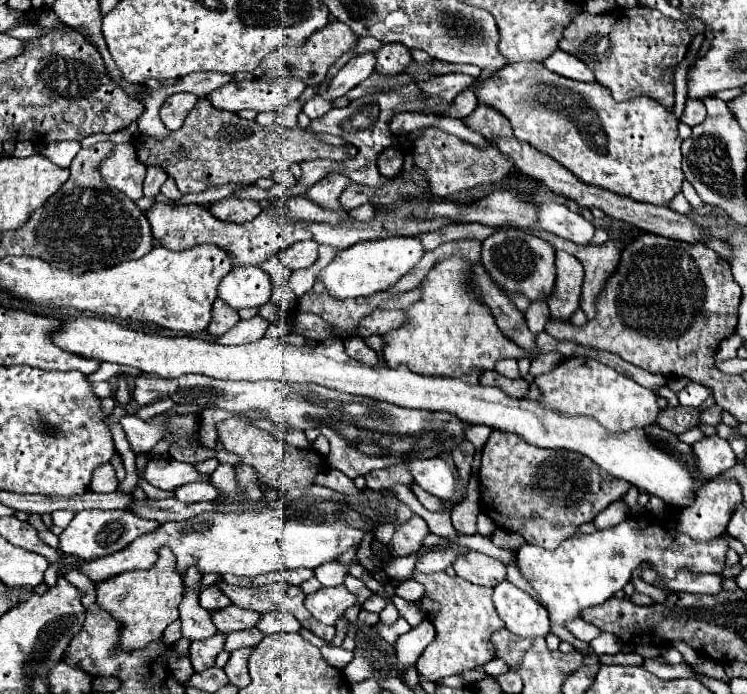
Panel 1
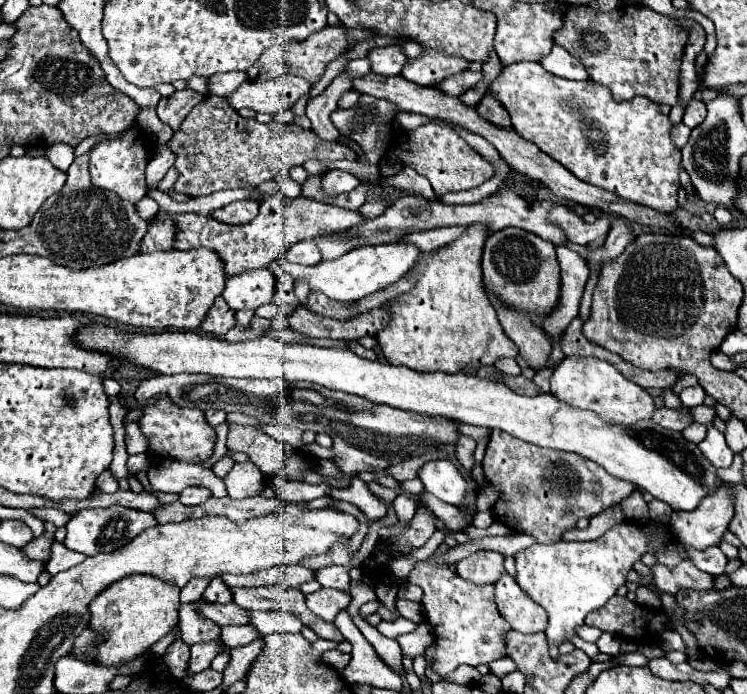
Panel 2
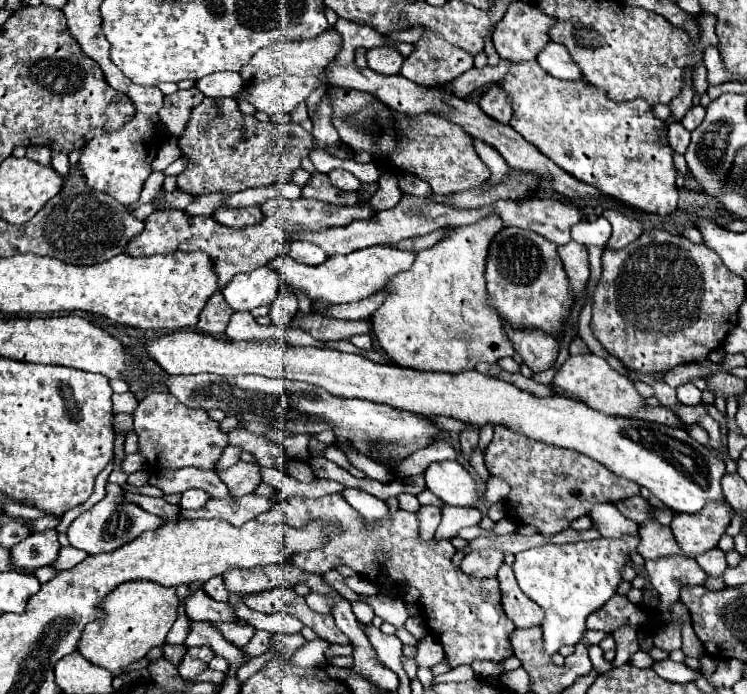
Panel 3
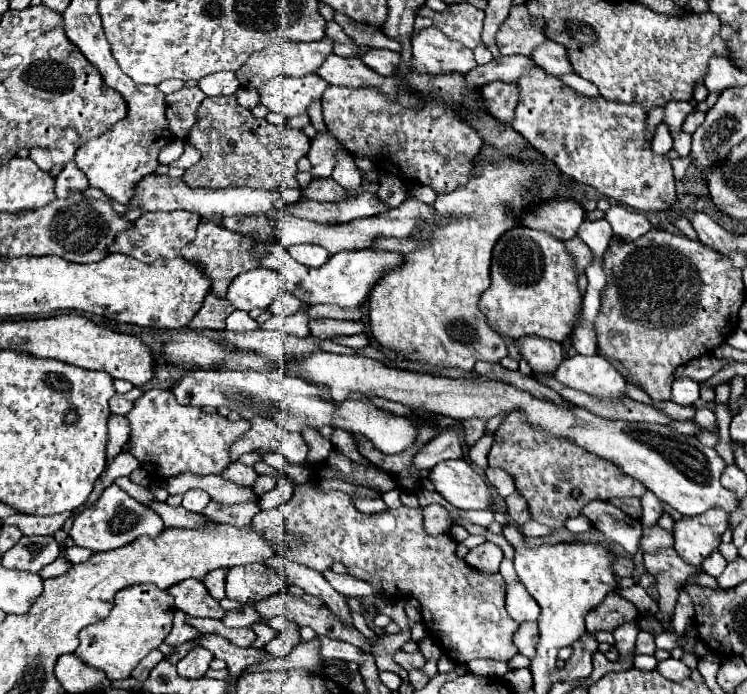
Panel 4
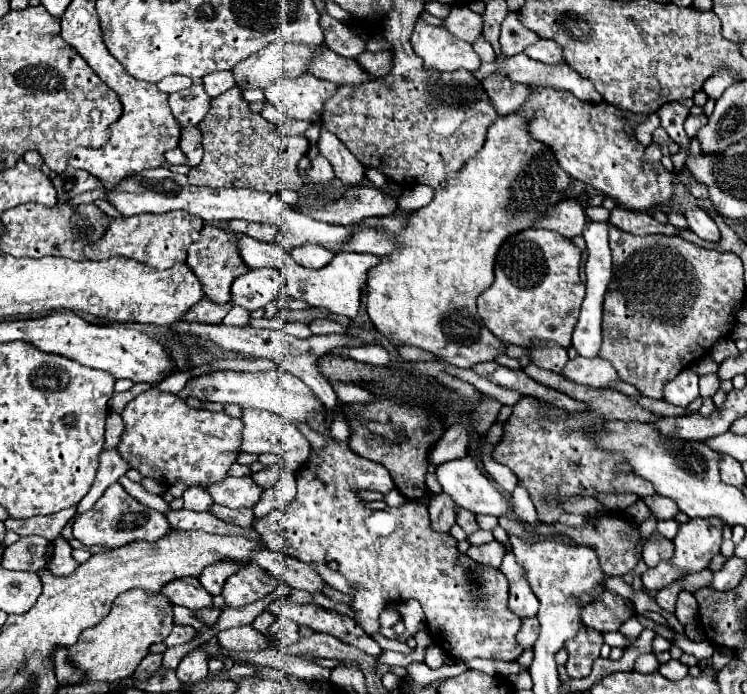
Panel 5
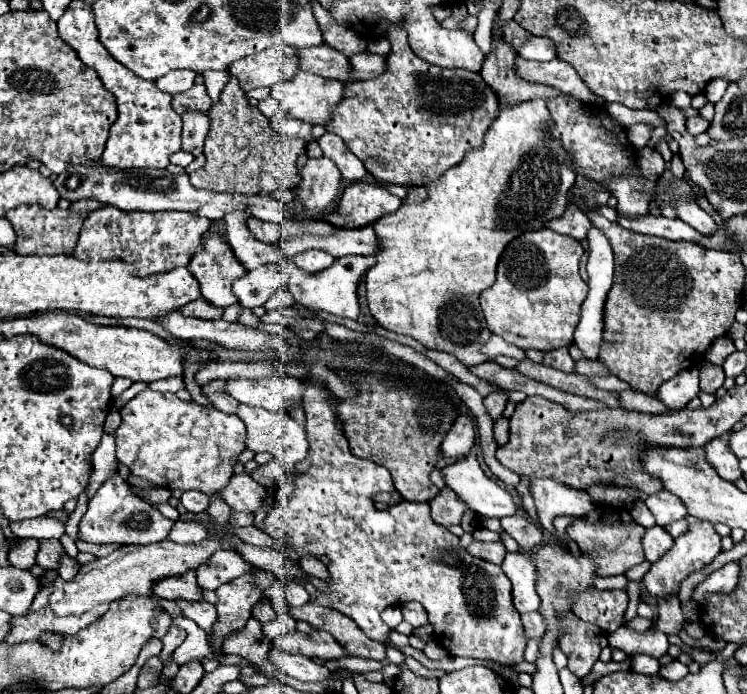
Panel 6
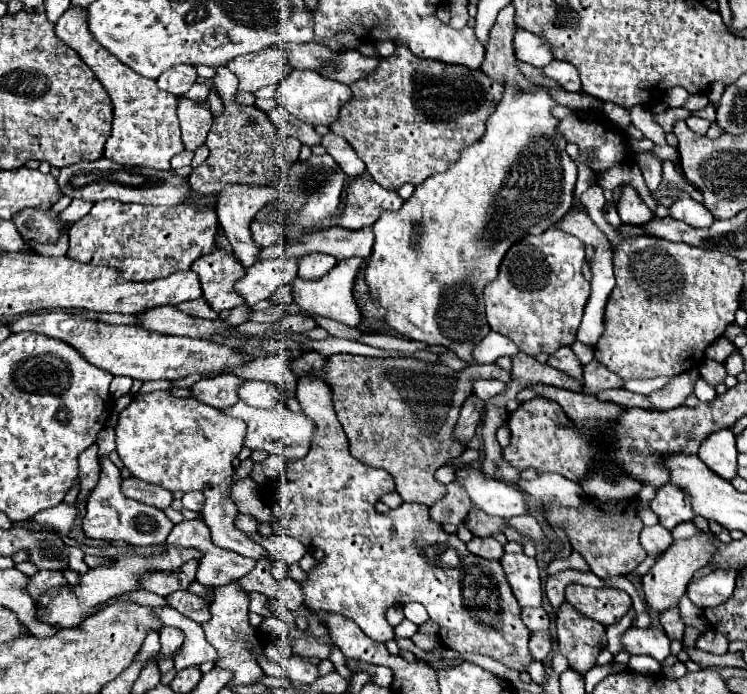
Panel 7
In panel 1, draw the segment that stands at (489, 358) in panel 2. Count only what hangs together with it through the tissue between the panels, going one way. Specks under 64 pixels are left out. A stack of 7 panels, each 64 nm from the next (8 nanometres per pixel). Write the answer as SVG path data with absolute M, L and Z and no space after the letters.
M454 252L450 258L434 264L426 274L420 284L420 300L404 310L404 324L382 336L384 360L390 368L404 364L416 374L478 382L478 376L484 370L492 370L498 360L518 360L526 356L524 350L500 332L490 308L472 292L472 288L468 288L468 284L464 284L464 280L468 280L468 268L472 268L472 264L462 252Z

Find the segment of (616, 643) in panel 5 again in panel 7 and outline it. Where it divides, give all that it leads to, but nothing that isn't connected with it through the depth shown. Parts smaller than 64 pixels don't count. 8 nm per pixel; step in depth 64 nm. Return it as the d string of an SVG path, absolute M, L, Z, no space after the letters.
M628 628L622 636L622 644L630 654L646 654L658 662L670 656L670 638L662 628Z

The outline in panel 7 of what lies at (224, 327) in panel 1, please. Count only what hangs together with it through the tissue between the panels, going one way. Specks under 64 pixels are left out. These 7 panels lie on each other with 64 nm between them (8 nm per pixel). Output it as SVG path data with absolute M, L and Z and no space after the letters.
M198 298L194 302L184 302L184 304L178 304L176 306L180 312L184 314L190 314L190 316L198 316L198 318L208 318L208 320L214 320L218 318L218 314L206 304L204 298Z

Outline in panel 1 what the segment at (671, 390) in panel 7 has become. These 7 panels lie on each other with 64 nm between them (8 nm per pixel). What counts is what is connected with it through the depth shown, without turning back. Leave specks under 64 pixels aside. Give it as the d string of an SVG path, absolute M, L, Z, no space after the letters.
M690 382L680 394L678 394L678 400L680 400L680 406L690 406L690 408L698 408L706 398L710 396L710 390L696 384L696 382Z

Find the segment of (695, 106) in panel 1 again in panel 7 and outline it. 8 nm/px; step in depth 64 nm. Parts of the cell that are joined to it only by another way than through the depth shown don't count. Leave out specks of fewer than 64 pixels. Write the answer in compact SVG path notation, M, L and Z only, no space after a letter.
M690 116L690 118L686 120L686 124L688 124L694 132L698 132L698 134L706 134L708 128L710 128L710 122L704 120L704 118L698 118L698 116Z

